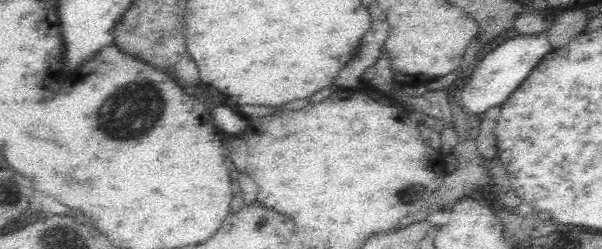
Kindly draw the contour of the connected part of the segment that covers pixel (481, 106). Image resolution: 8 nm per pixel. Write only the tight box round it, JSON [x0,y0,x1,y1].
[457,19,551,116]

